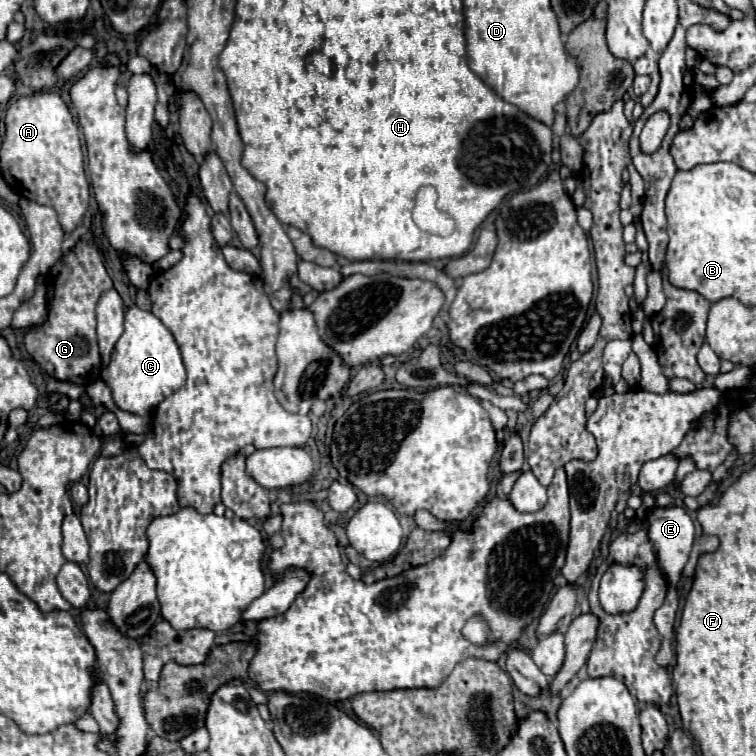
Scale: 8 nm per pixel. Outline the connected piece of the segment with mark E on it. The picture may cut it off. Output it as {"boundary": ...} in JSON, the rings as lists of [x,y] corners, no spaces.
{"boundary":[[[654,507],[648,513],[648,523],[658,565],[666,579],[676,585],[692,551],[696,527],[684,507]]]}

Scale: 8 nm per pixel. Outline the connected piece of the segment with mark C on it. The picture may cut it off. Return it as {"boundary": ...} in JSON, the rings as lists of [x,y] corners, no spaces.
{"boundary":[[[136,305],[126,311],[124,333],[114,345],[110,363],[102,369],[102,381],[110,387],[116,407],[134,415],[150,415],[158,403],[184,385],[186,369],[180,349],[158,317]]]}

